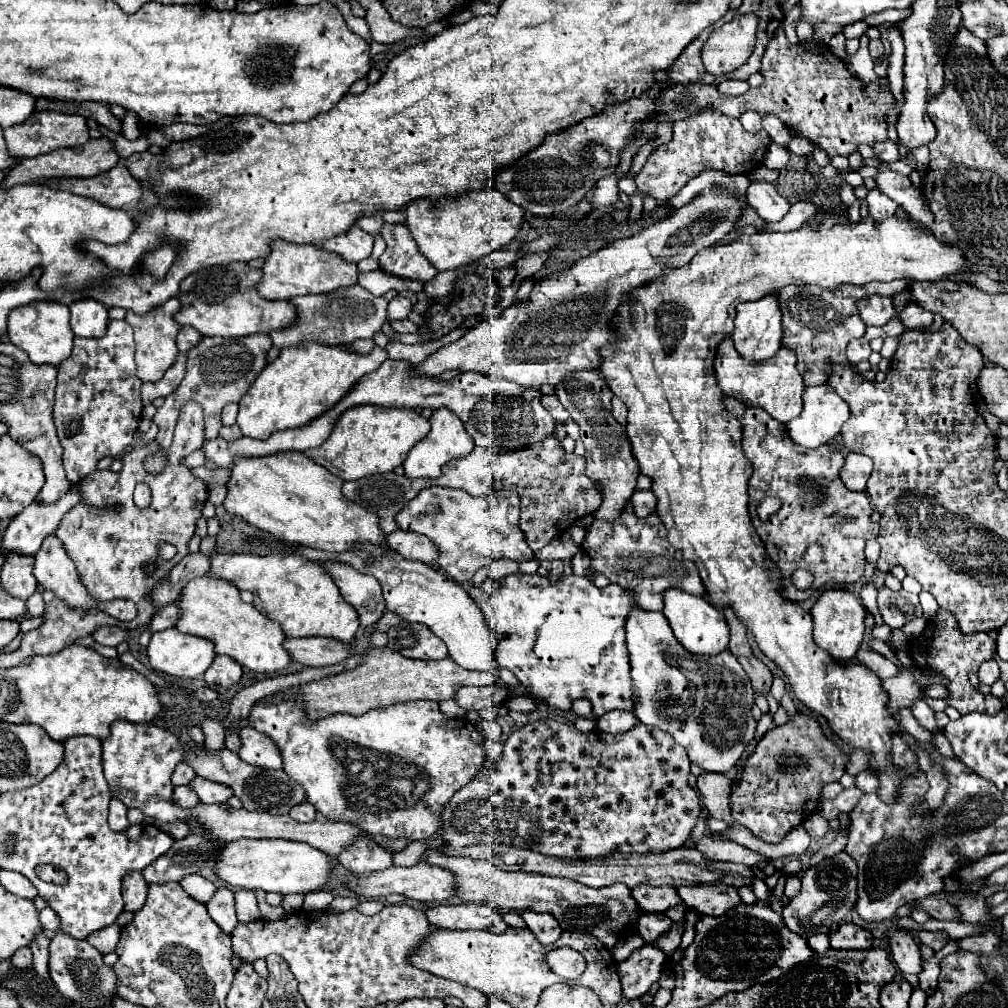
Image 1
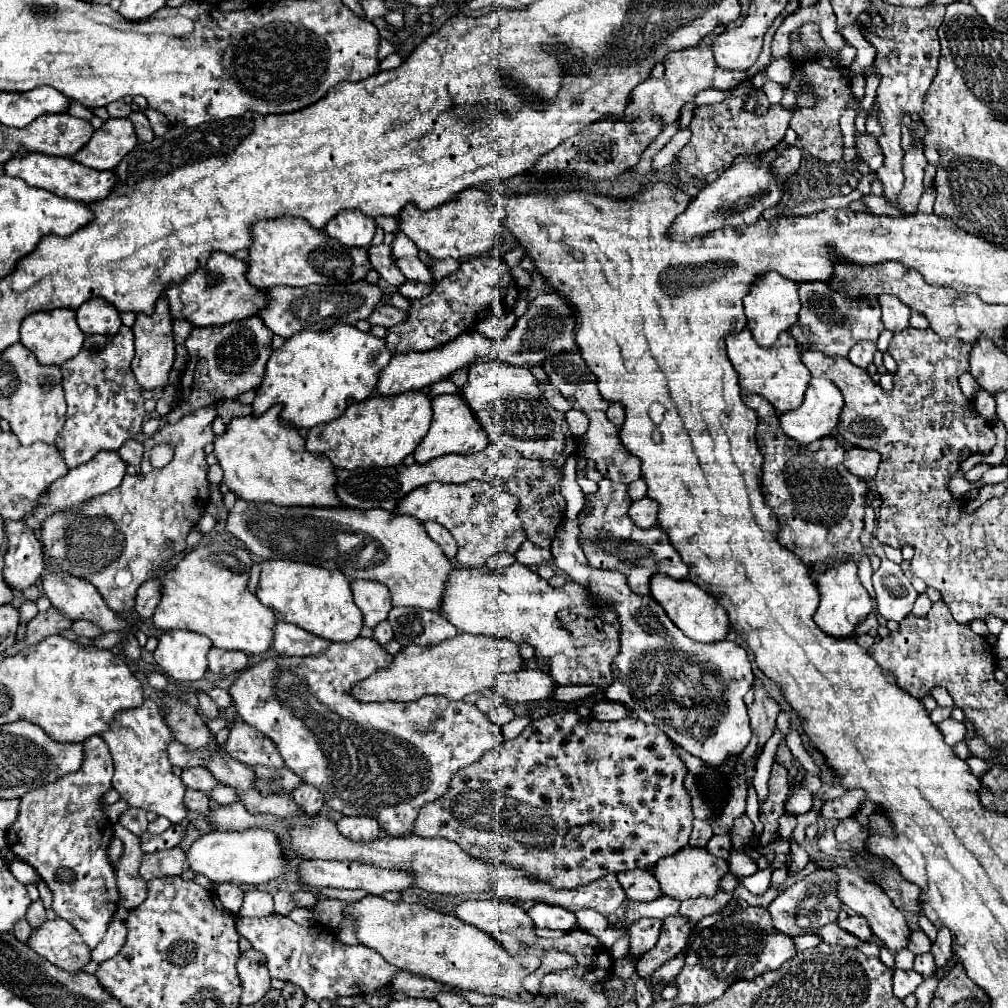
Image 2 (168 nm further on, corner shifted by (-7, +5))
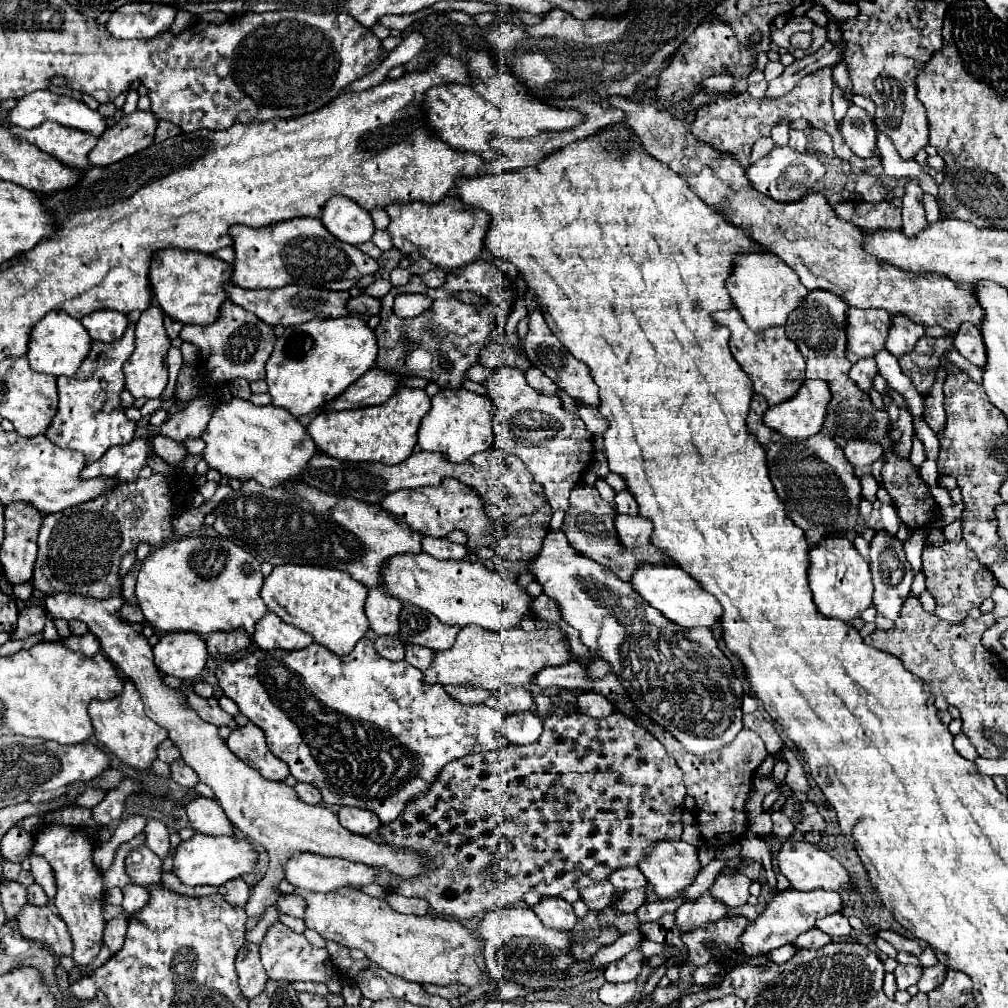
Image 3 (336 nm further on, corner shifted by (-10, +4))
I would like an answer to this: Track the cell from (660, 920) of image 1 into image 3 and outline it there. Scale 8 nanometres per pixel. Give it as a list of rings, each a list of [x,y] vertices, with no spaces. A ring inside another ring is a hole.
[[[638,947],[638,949],[630,951],[628,955],[624,955],[622,959],[606,965],[604,977],[606,977],[606,981],[612,981],[612,983],[632,981],[632,979],[636,979],[640,975],[644,961],[646,961],[646,957],[642,955],[642,949]]]

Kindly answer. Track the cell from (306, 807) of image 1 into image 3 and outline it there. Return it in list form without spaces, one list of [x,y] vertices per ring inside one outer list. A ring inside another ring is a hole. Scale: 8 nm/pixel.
[[[296,783],[294,791],[296,791],[298,797],[300,797],[304,803],[308,803],[308,805],[320,805],[320,803],[322,803],[320,791],[318,791],[314,785],[310,785],[310,783]]]

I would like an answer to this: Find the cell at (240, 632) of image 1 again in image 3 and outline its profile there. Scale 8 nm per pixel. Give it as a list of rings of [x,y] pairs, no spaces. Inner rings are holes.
[[[184,537],[168,541],[164,547],[156,547],[140,567],[136,583],[136,599],[146,621],[162,631],[192,631],[198,635],[210,635],[216,631],[244,629],[250,637],[254,635],[256,623],[266,615],[264,601],[260,599],[260,587],[264,577],[260,573],[260,561],[242,547],[234,545],[226,537]]]

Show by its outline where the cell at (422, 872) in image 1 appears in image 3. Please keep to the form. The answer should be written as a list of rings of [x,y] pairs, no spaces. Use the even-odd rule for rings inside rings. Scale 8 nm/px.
[[[296,853],[286,861],[286,881],[290,881],[294,887],[308,889],[308,891],[318,891],[318,893],[330,893],[338,891],[342,887],[364,887],[370,885],[378,879],[378,871],[362,865],[362,863],[352,863],[346,859],[332,859],[332,857],[322,857],[322,855],[308,855],[308,853]]]

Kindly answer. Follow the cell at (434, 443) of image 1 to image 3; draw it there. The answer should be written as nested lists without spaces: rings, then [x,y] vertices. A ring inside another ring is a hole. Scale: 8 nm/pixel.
[[[442,389],[432,397],[432,409],[418,429],[422,451],[438,451],[454,463],[464,463],[474,453],[492,447],[492,399],[468,389]]]

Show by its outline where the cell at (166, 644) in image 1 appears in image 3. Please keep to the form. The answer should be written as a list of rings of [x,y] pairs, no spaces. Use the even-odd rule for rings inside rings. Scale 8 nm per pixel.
[[[166,633],[154,645],[154,663],[164,675],[194,679],[206,667],[206,641],[196,633]]]

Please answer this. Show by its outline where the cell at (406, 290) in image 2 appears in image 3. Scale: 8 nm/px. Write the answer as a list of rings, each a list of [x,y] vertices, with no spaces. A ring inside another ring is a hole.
[[[432,269],[428,273],[422,275],[422,283],[428,287],[428,289],[434,289],[434,287],[440,287],[444,285],[444,279],[446,279],[446,273],[442,269]]]

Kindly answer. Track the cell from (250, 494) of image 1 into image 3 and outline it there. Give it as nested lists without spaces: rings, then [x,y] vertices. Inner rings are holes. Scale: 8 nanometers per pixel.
[[[244,399],[220,403],[212,413],[202,439],[206,441],[202,457],[212,469],[220,471],[220,475],[228,479],[238,479],[242,483],[254,479],[264,487],[300,483],[308,461],[316,455],[316,445],[306,435],[304,425],[294,415],[290,415],[288,409],[274,405],[256,407]]]

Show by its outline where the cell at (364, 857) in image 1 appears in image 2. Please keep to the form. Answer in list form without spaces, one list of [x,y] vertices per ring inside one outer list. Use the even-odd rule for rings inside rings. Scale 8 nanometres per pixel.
[[[341,816],[337,820],[339,832],[349,840],[365,840],[371,842],[379,836],[377,820],[365,816]]]

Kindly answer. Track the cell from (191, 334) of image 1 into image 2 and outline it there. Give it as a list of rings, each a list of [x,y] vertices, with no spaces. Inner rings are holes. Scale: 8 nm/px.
[[[175,320],[173,322],[173,340],[177,342],[177,344],[185,344],[185,340],[187,340],[187,336],[191,334],[191,324],[187,322],[187,320]]]

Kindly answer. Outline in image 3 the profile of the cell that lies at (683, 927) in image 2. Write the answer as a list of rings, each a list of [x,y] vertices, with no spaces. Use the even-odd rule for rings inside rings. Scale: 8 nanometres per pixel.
[[[702,895],[696,901],[686,901],[680,905],[680,909],[674,913],[676,927],[680,933],[688,933],[696,927],[704,927],[708,923],[716,923],[718,919],[724,919],[728,909],[718,899],[712,899],[712,895]]]

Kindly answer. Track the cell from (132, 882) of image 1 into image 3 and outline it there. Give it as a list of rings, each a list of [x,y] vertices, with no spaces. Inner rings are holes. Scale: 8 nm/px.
[[[126,885],[126,887],[122,887],[122,893],[124,893],[124,901],[122,901],[122,907],[124,907],[124,911],[128,913],[128,915],[132,915],[132,913],[136,913],[138,909],[142,909],[144,905],[146,905],[146,901],[148,901],[148,891],[144,889],[144,887],[140,887],[140,885]]]

